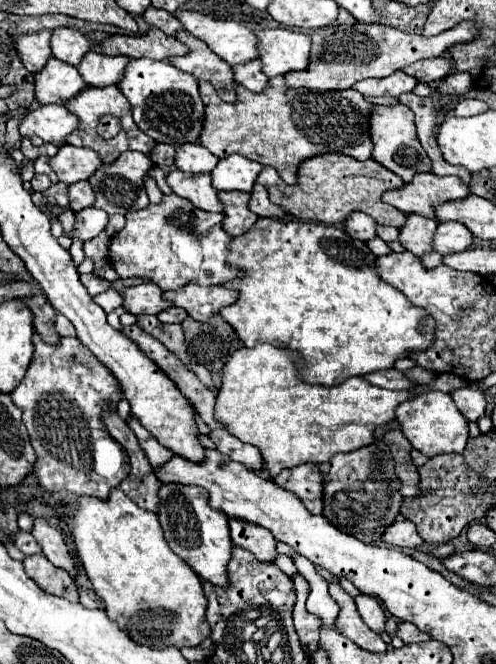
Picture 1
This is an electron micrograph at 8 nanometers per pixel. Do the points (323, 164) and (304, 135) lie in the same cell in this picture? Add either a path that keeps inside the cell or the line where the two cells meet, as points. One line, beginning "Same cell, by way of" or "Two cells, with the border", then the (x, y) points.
Two cells, with the border (290, 185), (297, 185), (298, 171), (301, 169), (304, 161), (324, 153), (341, 153), (358, 161), (363, 161)

